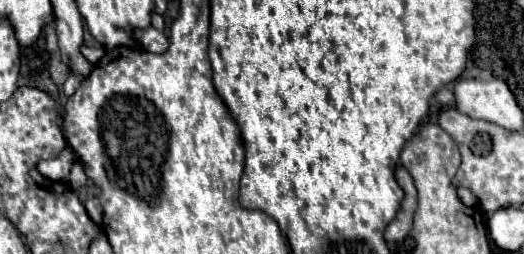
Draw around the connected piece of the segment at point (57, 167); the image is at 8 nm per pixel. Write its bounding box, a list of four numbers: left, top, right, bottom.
[37,149,75,181]

